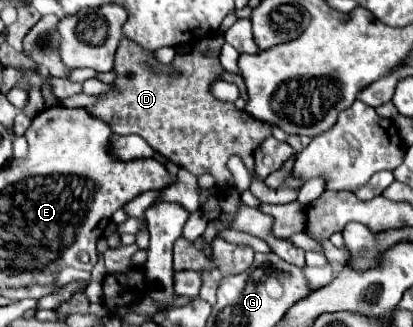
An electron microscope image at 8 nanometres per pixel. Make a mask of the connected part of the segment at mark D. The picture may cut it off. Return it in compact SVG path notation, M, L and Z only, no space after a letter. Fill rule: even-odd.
M217 32L201 40L191 54L177 56L171 66L179 72L179 76L175 80L167 80L163 64L159 64L151 52L123 38L115 56L115 72L119 76L113 84L117 90L101 94L99 102L95 106L87 106L87 110L89 114L103 118L117 134L143 136L145 140L149 140L149 146L153 150L163 154L173 164L187 168L195 176L211 174L219 190L227 190L233 186L233 174L229 172L227 162L231 156L239 156L251 174L249 190L261 202L285 204L297 200L295 190L283 186L271 190L255 174L254 151L257 144L271 136L271 124L255 120L247 112L239 112L231 102L215 100L209 92L209 84L223 70L219 64L219 50L223 42L223 34ZM145 64L151 64L155 70L147 70Z

